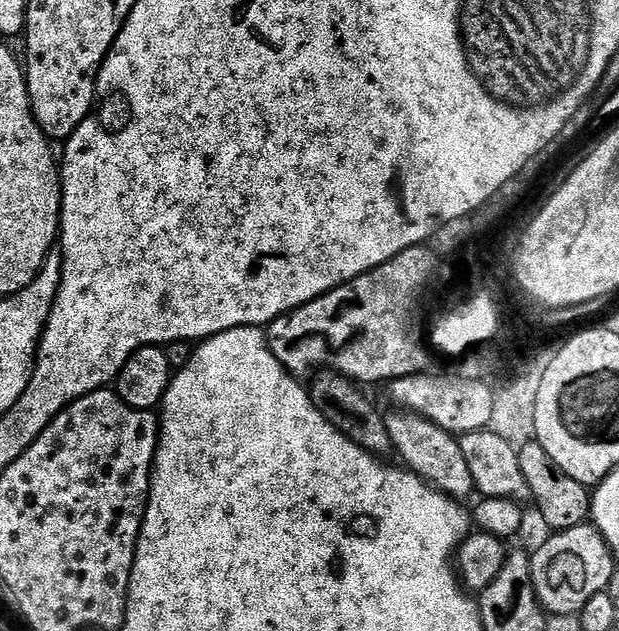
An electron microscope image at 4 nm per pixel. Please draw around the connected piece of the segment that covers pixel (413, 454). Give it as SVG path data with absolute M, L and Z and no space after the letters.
M396 410L392 413L392 417L387 417L386 425L393 453L404 459L403 467L420 476L437 492L445 492L453 500L467 501L467 496L473 495L474 489L470 470L466 467L466 460L462 458L459 439L451 432L409 411Z

